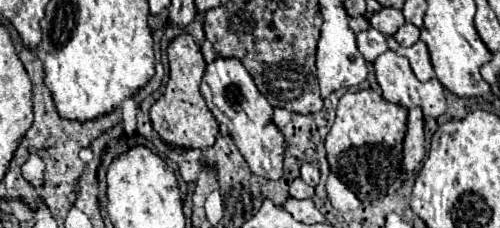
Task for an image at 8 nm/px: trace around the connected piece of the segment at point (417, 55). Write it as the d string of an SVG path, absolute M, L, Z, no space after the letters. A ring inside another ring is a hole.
M393 36L387 37L388 48L395 51L399 55L406 56L410 60L410 66L412 66L412 72L416 74L418 80L426 82L430 78L434 78L434 68L432 68L432 62L430 62L430 54L428 54L428 48L424 46L422 40L418 40L416 44L408 46L407 48L400 46Z

